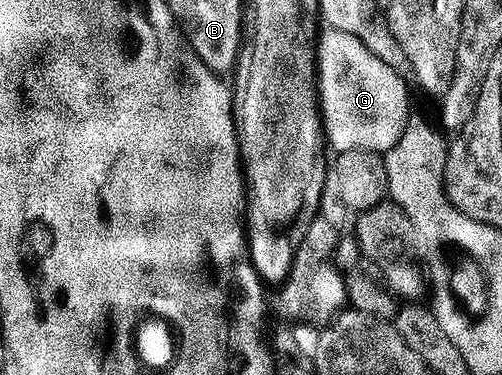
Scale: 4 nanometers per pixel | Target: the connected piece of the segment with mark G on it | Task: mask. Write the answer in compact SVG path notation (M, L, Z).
M324 29L317 46L317 102L321 107L321 126L325 138L331 141L332 151L340 150L373 150L388 152L398 142L405 130L409 117L407 110L408 83L389 68L357 36L340 30Z

